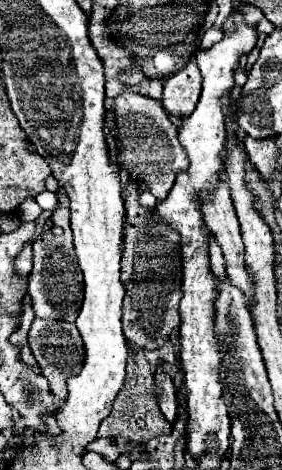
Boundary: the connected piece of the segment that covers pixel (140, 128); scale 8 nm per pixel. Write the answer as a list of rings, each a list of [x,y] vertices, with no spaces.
[[[117,98],[113,110],[119,134],[117,146],[111,150],[111,160],[117,164],[123,162],[131,178],[143,180],[143,190],[149,190],[163,200],[175,182],[177,172],[189,166],[185,150],[177,138],[177,128],[165,110],[117,110]]]

